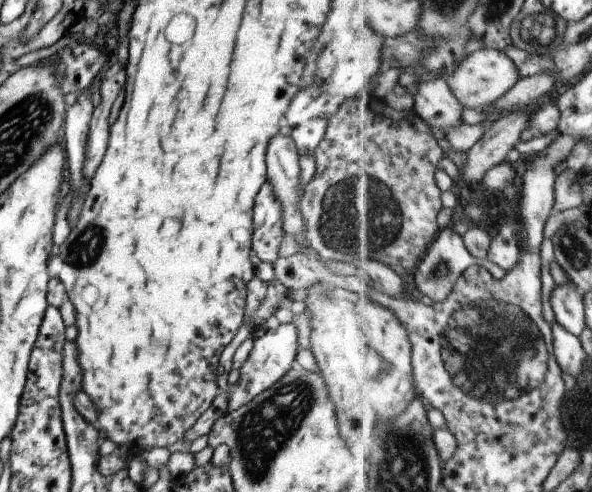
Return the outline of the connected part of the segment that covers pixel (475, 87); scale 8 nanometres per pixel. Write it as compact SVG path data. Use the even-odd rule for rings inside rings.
M496 46L474 51L453 75L449 75L448 82L457 99L466 108L481 111L486 106L497 103L501 97L505 97L521 79L521 73L513 58L505 53L505 49Z

